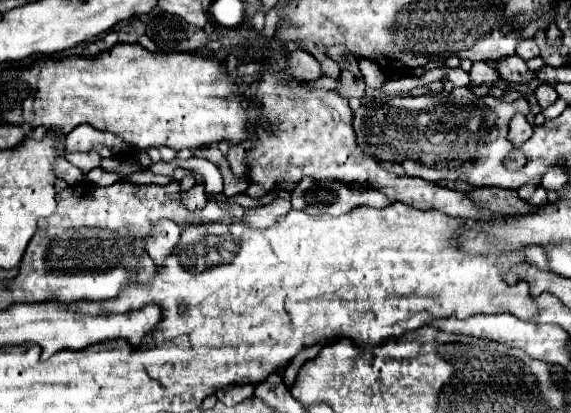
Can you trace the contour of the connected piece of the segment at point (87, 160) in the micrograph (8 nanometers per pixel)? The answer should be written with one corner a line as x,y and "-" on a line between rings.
86,151
86,153
64,153
64,157
66,157
72,165
76,165
84,175
86,175
90,169
94,169
94,167
100,167
100,159
102,159
96,151

